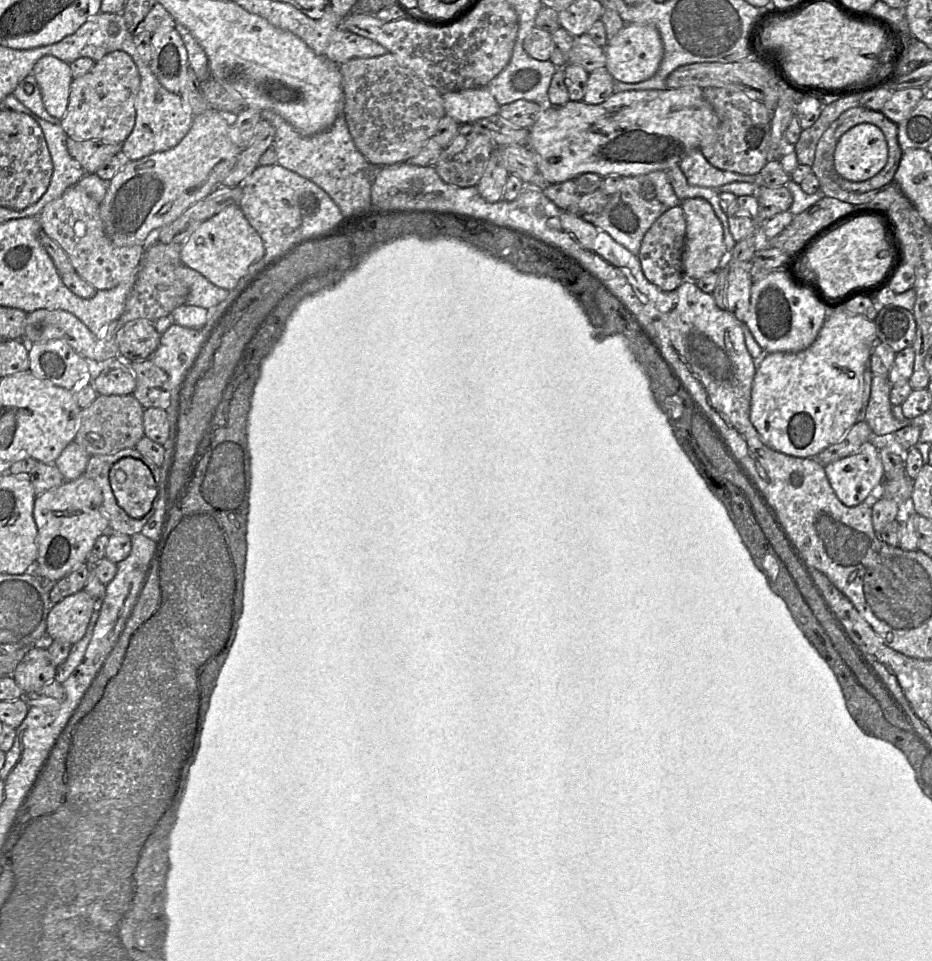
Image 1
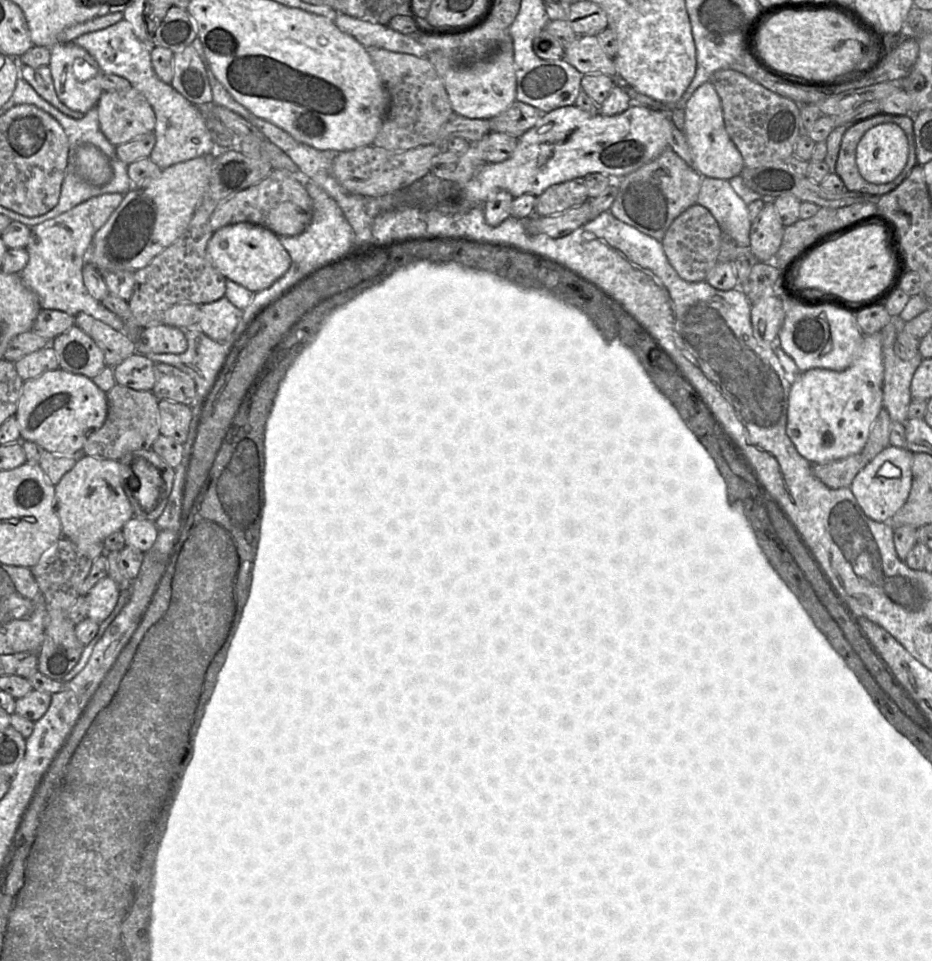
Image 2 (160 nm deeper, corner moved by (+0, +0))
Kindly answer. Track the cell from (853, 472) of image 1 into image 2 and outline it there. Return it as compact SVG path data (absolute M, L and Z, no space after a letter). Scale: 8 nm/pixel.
M888 446L856 475L850 485L864 513L877 522L887 522L906 503L912 486L913 454L906 447Z

